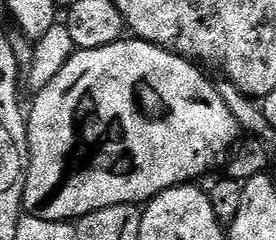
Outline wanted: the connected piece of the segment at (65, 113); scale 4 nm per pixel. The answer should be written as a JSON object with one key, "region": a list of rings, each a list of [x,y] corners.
{"region":[[[124,37],[119,42],[105,45],[101,49],[76,50],[65,65],[65,69],[61,69],[61,73],[57,73],[57,77],[53,77],[53,81],[49,81],[49,85],[45,85],[45,89],[37,92],[34,96],[35,104],[29,107],[29,114],[26,116],[29,158],[27,160],[27,180],[23,186],[23,211],[41,221],[53,221],[54,223],[78,221],[89,213],[117,205],[126,203],[143,205],[163,191],[168,191],[170,187],[181,187],[192,181],[199,181],[199,178],[227,150],[228,154],[236,146],[241,135],[241,128],[233,117],[233,113],[229,113],[229,105],[225,105],[225,101],[220,97],[218,86],[214,82],[211,84],[195,67],[198,66],[182,55],[175,55],[163,47],[134,37]]]}

